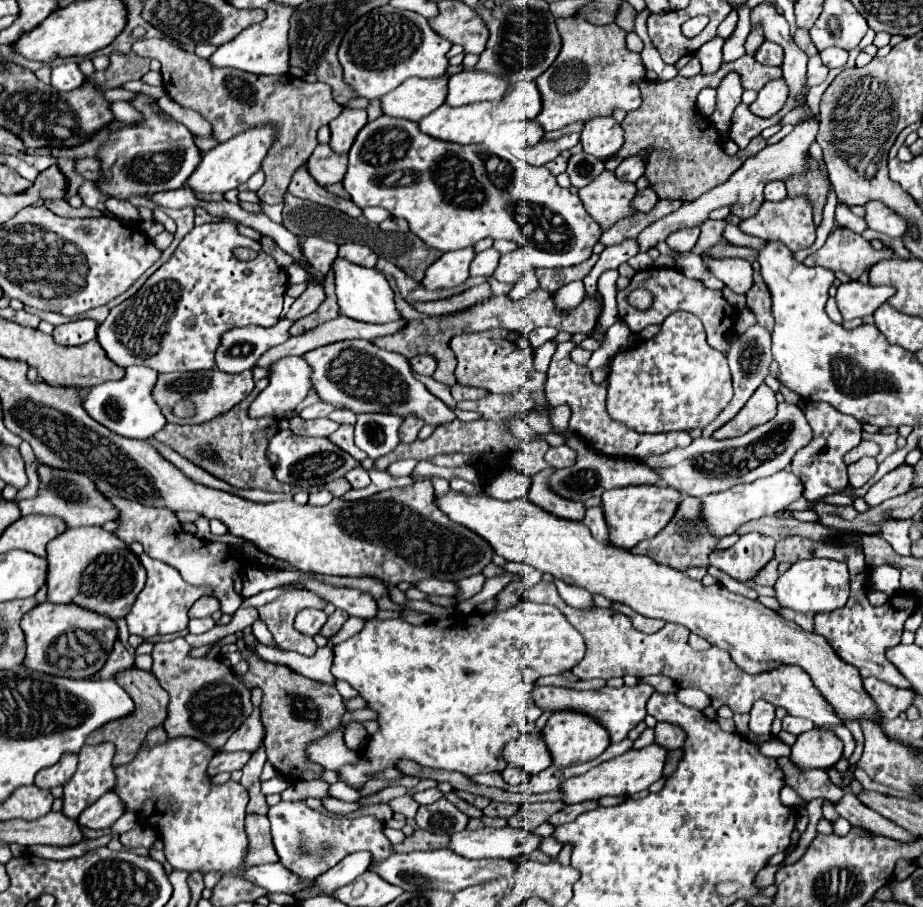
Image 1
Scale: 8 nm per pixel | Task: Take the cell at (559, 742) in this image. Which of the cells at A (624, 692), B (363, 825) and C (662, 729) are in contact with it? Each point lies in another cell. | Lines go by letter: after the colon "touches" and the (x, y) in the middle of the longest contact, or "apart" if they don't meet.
A: touches (589, 718)
B: apart
C: apart

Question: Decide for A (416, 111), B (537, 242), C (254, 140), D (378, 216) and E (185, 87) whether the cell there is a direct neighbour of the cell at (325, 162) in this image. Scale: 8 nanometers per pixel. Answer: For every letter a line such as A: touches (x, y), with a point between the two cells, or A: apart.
A: apart
B: touches (346, 170)
C: apart
D: apart
E: touches (311, 153)

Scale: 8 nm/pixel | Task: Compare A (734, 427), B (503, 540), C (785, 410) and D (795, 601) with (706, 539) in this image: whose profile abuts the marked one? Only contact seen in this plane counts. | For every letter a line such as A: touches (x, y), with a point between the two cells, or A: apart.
A: apart
B: touches (657, 561)
C: touches (691, 496)
D: apart

